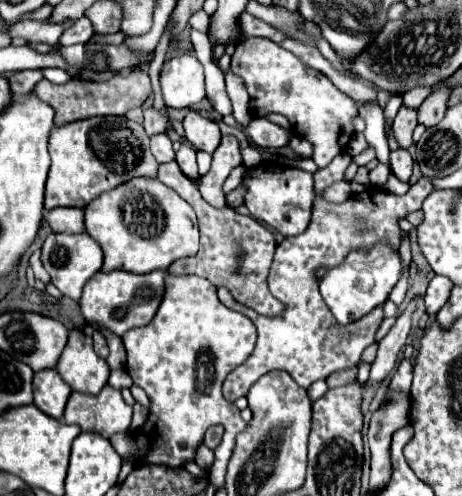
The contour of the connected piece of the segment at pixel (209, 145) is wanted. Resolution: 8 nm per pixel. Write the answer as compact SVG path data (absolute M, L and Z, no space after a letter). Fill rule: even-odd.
M191 110L191 112L187 112L183 126L185 126L185 138L197 150L203 150L203 152L209 152L209 154L215 152L215 148L221 142L221 132L219 132L217 122L213 122L213 120Z

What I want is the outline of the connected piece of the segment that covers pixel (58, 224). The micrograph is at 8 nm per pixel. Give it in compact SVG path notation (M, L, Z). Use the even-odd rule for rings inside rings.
M53 208L45 212L45 220L53 232L83 232L83 210L81 208Z

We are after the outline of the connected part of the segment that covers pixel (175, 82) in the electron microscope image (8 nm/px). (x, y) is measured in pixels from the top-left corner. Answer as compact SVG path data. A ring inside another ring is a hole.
M181 54L161 68L163 102L169 108L191 108L205 98L205 74L195 54Z

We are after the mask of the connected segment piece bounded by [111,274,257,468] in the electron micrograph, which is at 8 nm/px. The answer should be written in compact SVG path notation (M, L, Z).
M167 274L163 300L155 318L147 326L131 328L121 338L127 350L127 372L151 400L149 418L139 432L133 432L131 438L135 442L123 442L123 434L117 434L111 438L113 448L125 460L179 468L195 456L209 426L225 424L227 428L235 428L237 422L235 432L241 434L247 424L239 408L223 398L221 386L227 374L251 356L255 338L257 330L253 322L223 306L217 298L217 288L209 280Z

